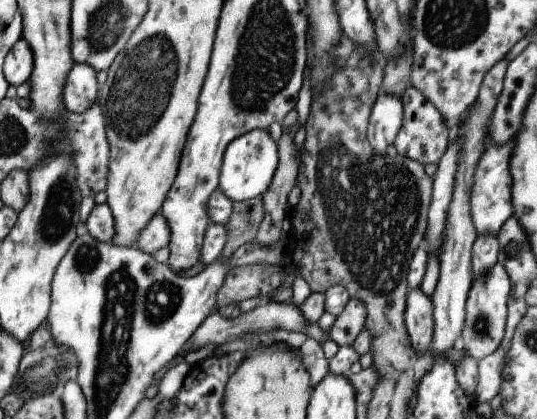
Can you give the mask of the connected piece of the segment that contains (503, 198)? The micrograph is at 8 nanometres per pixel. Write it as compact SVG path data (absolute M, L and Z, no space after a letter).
M485 136L485 147L473 171L473 184L469 195L469 212L475 227L476 236L480 234L496 234L502 223L512 216L510 201L510 175L508 175L508 159L514 141L508 141L502 147L496 147Z

